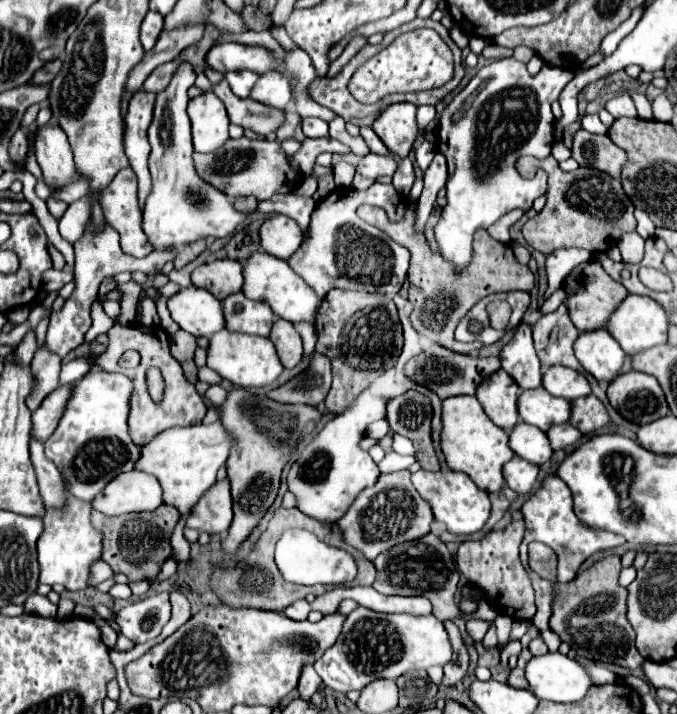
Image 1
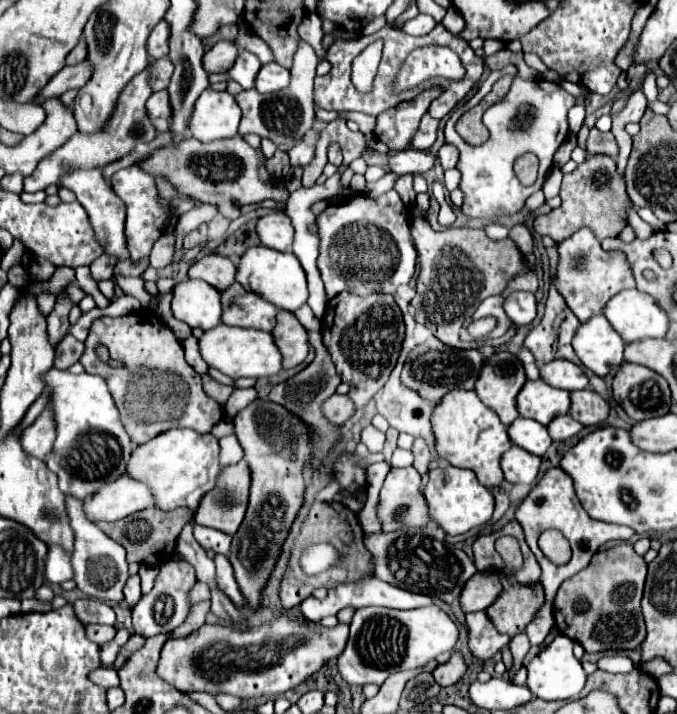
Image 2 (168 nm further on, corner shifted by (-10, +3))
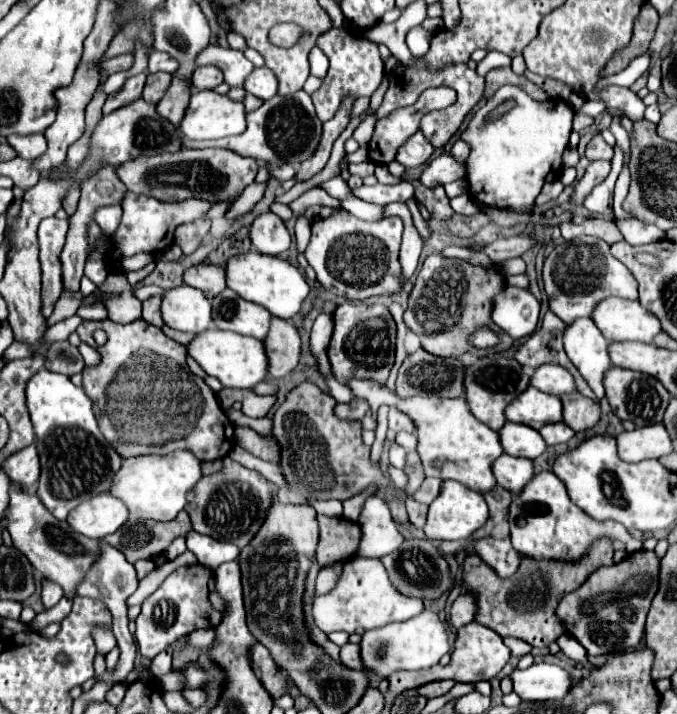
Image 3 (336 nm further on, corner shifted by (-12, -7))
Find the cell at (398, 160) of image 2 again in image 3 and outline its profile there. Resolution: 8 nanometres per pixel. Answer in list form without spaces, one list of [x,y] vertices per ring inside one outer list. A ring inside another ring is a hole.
[[[440,155],[428,163],[428,167],[422,171],[418,181],[426,187],[436,187],[464,177],[466,177],[464,163],[458,163],[452,155]]]

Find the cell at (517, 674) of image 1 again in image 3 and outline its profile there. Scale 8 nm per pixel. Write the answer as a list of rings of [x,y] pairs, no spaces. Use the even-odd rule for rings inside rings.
[[[504,637],[504,643],[508,645],[508,649],[512,651],[514,657],[522,657],[522,655],[528,655],[532,651],[532,645],[522,641],[522,639],[514,639],[514,637]]]

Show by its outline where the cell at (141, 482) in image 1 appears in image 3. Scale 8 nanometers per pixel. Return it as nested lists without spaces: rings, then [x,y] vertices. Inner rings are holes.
[[[110,493],[96,495],[80,507],[76,507],[68,515],[68,523],[74,531],[92,537],[92,539],[104,539],[110,533],[116,533],[124,523],[128,521],[128,507],[120,503],[120,499],[112,497]]]

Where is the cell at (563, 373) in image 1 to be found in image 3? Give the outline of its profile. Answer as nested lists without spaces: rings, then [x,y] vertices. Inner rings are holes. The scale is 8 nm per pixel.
[[[540,365],[530,381],[536,389],[562,397],[566,393],[574,393],[576,391],[576,383],[574,377],[570,375],[568,369],[560,367],[560,365]]]

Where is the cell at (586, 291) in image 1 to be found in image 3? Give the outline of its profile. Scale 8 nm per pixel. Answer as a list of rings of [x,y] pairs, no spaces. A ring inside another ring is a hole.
[[[576,237],[552,249],[544,261],[544,289],[550,299],[550,309],[566,323],[574,323],[580,317],[590,317],[596,303],[606,297],[638,299],[638,283],[630,271],[610,255],[610,245],[596,237]],[[582,271],[584,277],[570,279],[568,275]]]

